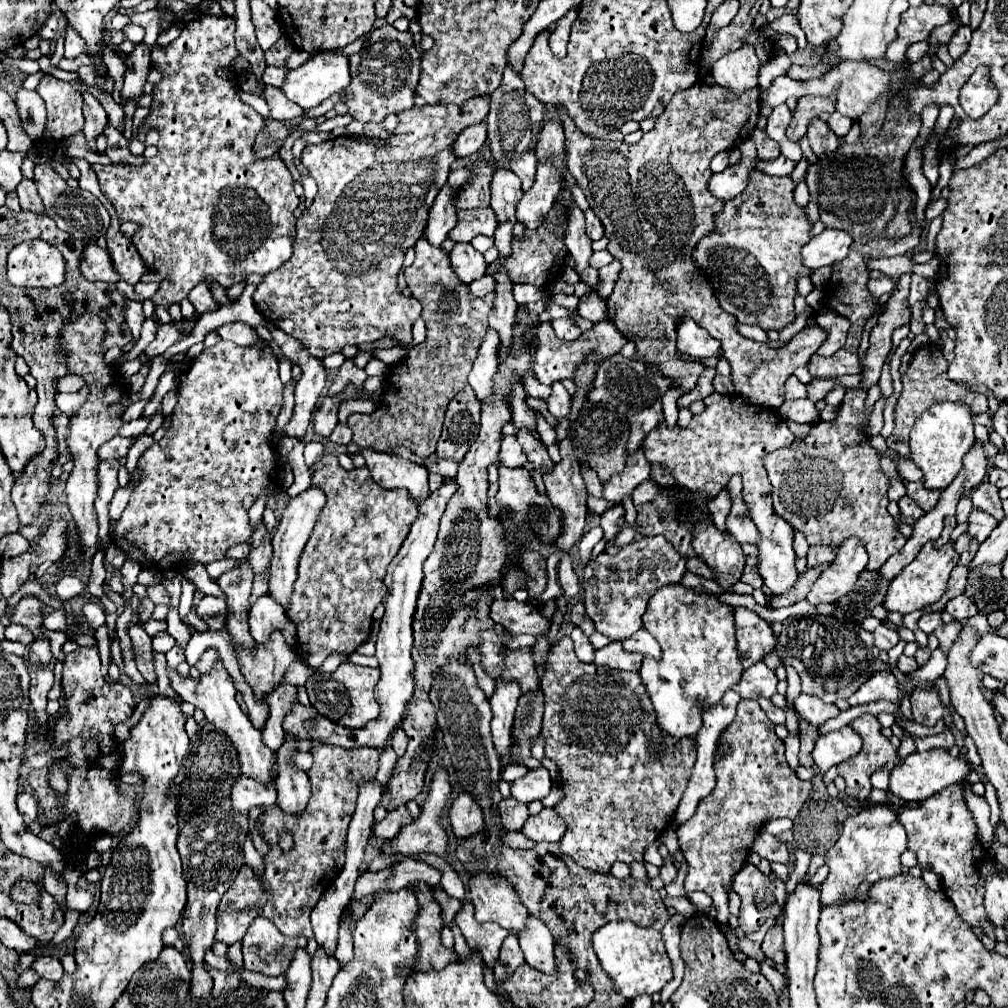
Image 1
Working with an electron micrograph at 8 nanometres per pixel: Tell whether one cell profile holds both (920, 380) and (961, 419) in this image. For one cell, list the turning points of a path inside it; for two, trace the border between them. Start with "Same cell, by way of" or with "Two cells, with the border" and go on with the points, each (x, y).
Two cells, with the border (909, 445), (910, 434), (917, 419), (923, 414), (923, 411), (926, 411), (935, 403), (964, 403), (971, 407), (971, 412), (974, 415)

